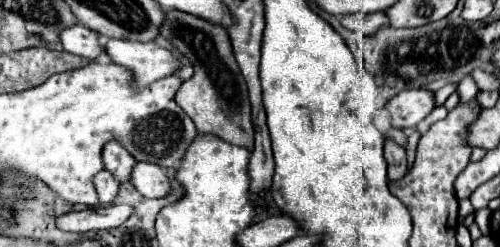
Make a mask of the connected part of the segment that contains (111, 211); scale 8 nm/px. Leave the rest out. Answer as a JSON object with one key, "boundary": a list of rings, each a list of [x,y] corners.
{"boundary":[[[108,205],[108,207],[88,207],[84,211],[68,211],[56,217],[56,227],[62,231],[92,231],[92,229],[112,229],[122,225],[132,213],[130,205]]]}

